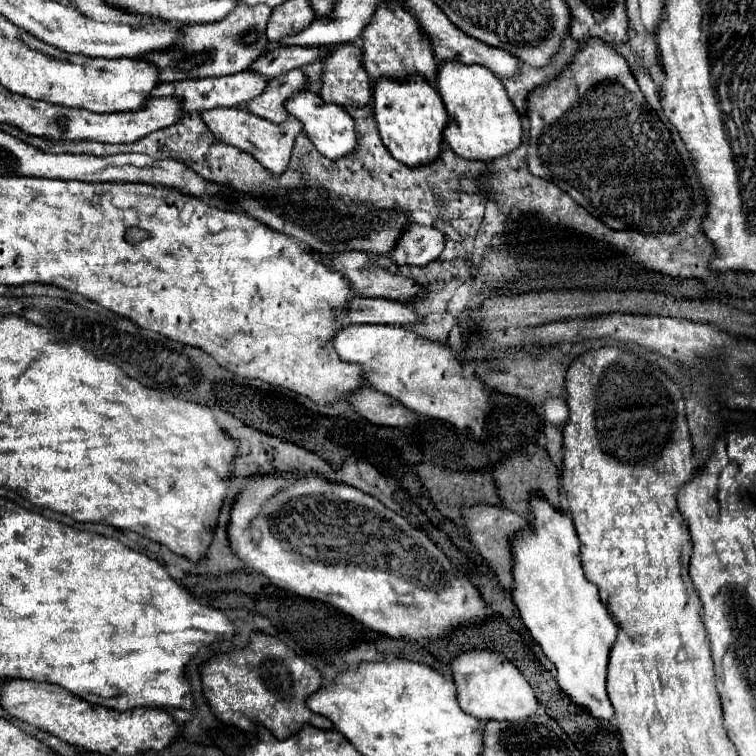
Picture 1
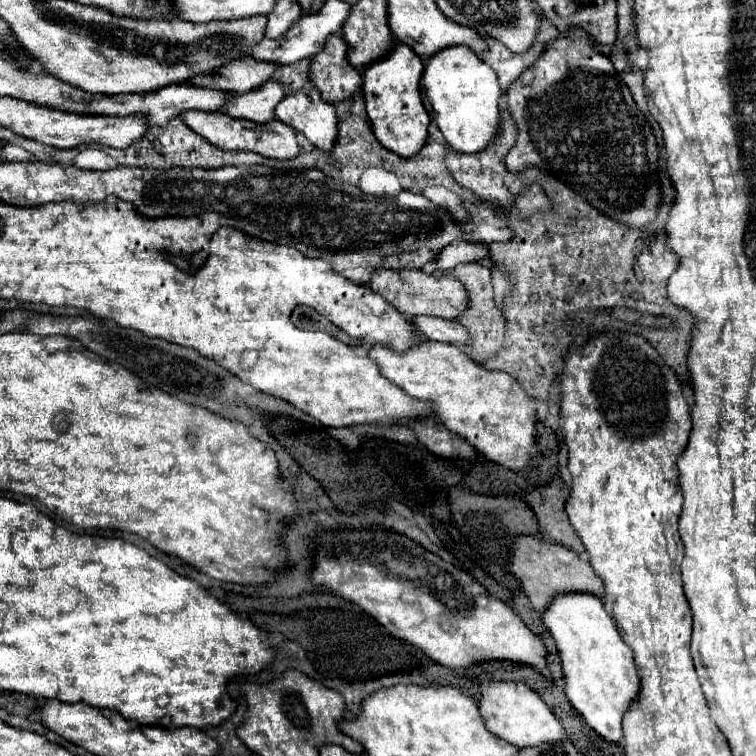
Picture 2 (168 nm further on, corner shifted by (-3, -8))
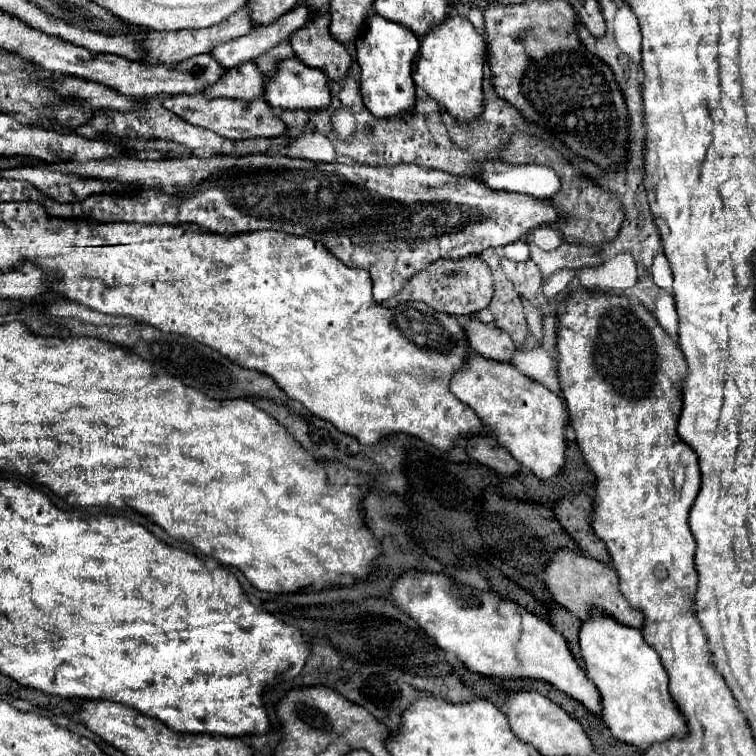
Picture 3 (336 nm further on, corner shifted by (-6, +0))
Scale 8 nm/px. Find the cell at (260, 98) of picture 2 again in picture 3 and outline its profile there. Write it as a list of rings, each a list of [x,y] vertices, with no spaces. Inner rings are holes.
[[[242,63],[240,67],[228,69],[228,75],[216,87],[208,87],[206,97],[228,97],[228,99],[240,99],[240,101],[254,101],[264,95],[266,77],[260,73],[256,63]]]

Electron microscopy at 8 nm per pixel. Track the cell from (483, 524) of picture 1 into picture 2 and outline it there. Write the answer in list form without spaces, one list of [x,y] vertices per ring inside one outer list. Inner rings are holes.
[[[521,535],[515,539],[515,549],[511,557],[511,573],[521,581],[533,609],[547,609],[557,595],[565,593],[591,593],[603,599],[603,581],[595,575],[589,561],[583,561],[577,553],[555,541],[545,541],[531,535]]]

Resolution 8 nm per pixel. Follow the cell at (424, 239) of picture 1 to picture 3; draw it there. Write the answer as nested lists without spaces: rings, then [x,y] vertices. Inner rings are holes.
[[[516,241],[516,243],[508,243],[506,247],[502,247],[502,255],[514,261],[524,261],[528,259],[528,243],[526,241]]]

